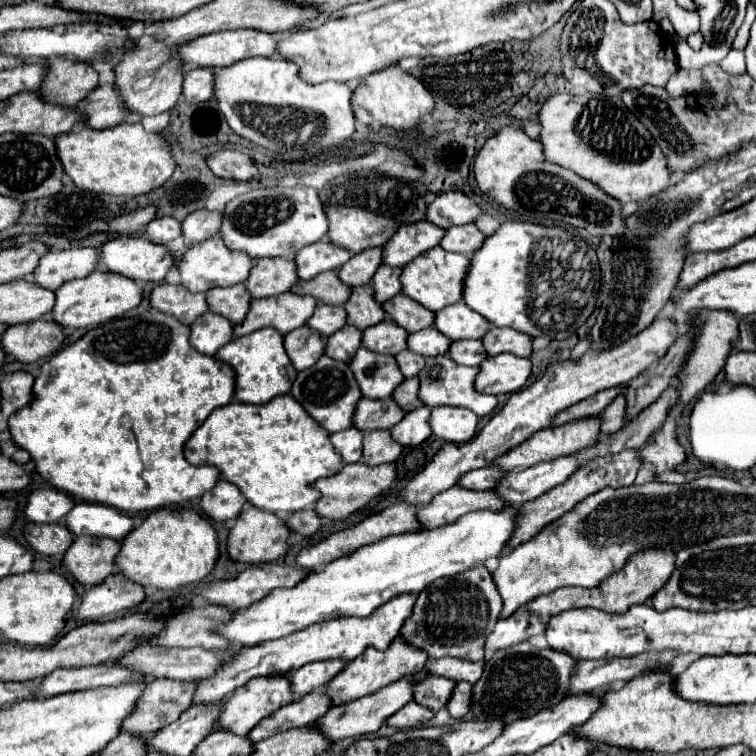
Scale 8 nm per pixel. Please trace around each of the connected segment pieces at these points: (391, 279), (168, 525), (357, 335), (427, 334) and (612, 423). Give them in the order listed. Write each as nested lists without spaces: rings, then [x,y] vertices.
[[[380,265],[378,271],[372,277],[372,291],[374,291],[374,299],[378,303],[394,297],[396,293],[400,293],[400,271],[402,269],[392,269],[386,265]]]
[[[160,508],[150,513],[140,527],[122,539],[122,549],[114,559],[116,569],[142,587],[178,589],[202,581],[218,559],[218,539],[214,527],[191,509]]]
[[[344,325],[342,329],[338,329],[334,335],[330,335],[326,339],[324,353],[328,357],[334,357],[336,361],[348,361],[358,351],[360,339],[362,339],[362,331],[360,329],[356,329],[352,325]]]
[[[428,327],[428,329],[408,335],[408,349],[422,355],[422,357],[444,355],[448,351],[450,343],[452,341],[448,337],[444,337],[442,333],[438,333],[434,327]]]
[[[618,395],[604,411],[604,423],[602,423],[604,433],[616,433],[624,425],[624,409],[626,409],[626,399]]]

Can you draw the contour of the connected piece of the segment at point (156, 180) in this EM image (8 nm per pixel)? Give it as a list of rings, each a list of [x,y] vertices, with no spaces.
[[[120,123],[112,129],[102,129],[102,131],[82,127],[80,131],[60,135],[56,139],[56,147],[58,147],[58,157],[66,169],[66,175],[76,183],[76,187],[84,191],[136,197],[160,187],[176,171],[176,161],[172,157],[170,143],[158,133],[146,133],[140,123]]]

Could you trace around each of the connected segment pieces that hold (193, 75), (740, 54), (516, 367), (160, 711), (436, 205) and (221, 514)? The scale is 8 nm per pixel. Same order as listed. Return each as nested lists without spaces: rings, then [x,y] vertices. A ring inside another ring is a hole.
[[[194,67],[184,71],[186,103],[202,103],[214,97],[214,73],[210,67]]]
[[[730,51],[718,65],[720,65],[728,75],[742,75],[742,73],[746,71],[744,51]]]
[[[510,353],[488,357],[476,377],[476,389],[486,395],[508,395],[522,389],[530,377],[530,359]]]
[[[152,679],[134,713],[122,723],[122,729],[142,737],[156,733],[174,723],[180,713],[190,707],[190,697],[194,697],[194,679]]]
[[[462,191],[440,193],[426,207],[426,221],[442,229],[448,229],[452,225],[472,223],[478,215],[482,215],[480,207],[472,199],[468,199]]]
[[[220,479],[214,489],[202,495],[200,507],[206,517],[214,521],[228,521],[228,519],[234,519],[242,511],[244,501],[246,499],[238,491],[238,487]]]

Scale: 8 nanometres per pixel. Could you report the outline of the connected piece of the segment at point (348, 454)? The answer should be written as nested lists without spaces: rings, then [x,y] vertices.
[[[350,427],[346,431],[330,435],[330,441],[344,463],[358,463],[362,459],[362,437],[362,431]]]

